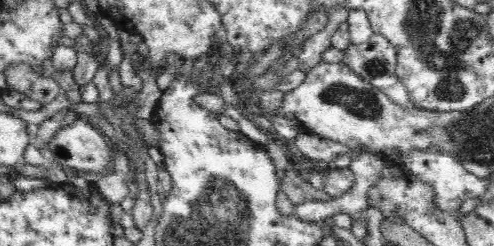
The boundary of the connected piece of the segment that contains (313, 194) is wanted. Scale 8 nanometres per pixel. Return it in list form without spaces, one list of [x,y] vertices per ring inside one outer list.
[[[289,162],[280,185],[281,190],[293,204],[300,204],[308,200],[324,201],[331,199],[331,196],[327,192],[323,192],[323,189],[316,189],[309,181],[301,178],[292,162]]]

